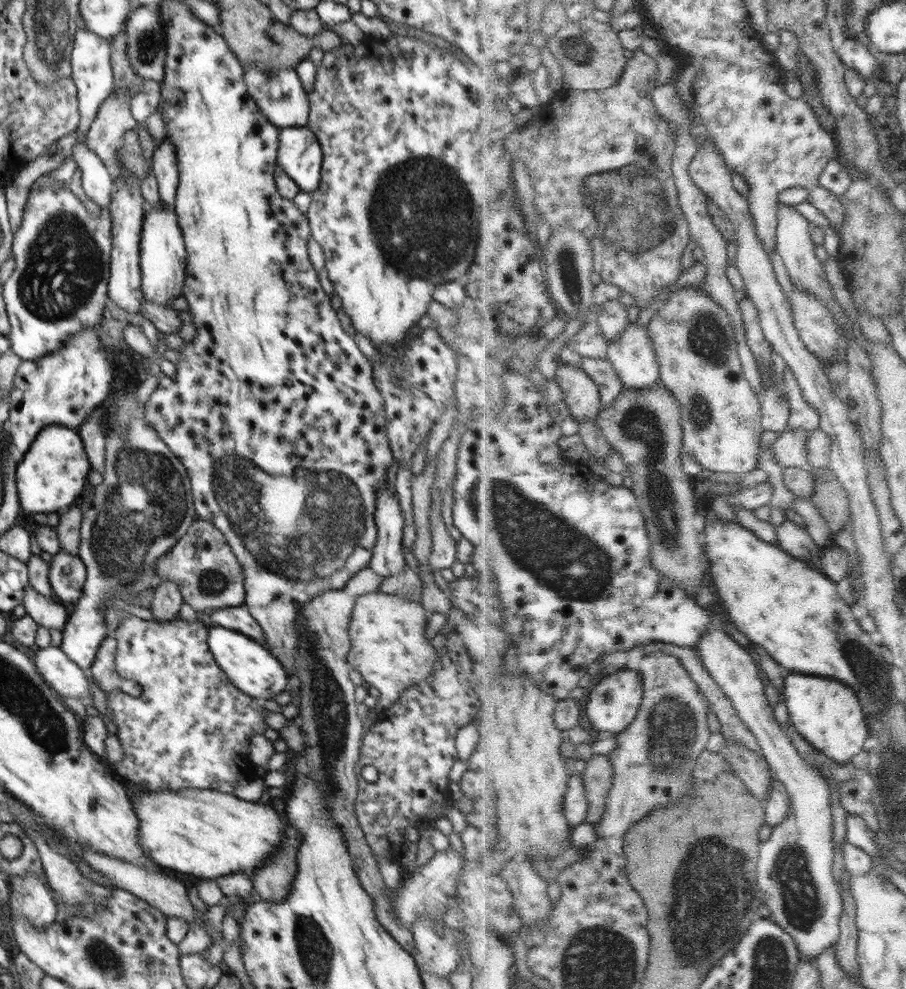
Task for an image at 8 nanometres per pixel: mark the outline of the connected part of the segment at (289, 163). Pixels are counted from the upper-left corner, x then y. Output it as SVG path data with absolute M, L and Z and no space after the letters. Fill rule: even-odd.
M308 126L281 129L276 162L302 191L311 194L320 186L323 152Z

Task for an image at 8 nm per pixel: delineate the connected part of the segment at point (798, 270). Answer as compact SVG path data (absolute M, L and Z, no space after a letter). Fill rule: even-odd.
M779 203L779 253L784 257L792 280L798 287L808 289L818 299L830 304L832 299L836 299L836 297L832 290L832 284L828 280L826 266L816 254L816 244L812 240L812 232L810 232L813 227L810 220L798 208L794 208L794 205Z

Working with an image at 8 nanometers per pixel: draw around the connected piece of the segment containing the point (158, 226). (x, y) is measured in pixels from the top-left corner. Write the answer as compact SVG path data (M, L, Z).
M160 202L160 206L148 208L144 215L140 237L141 289L143 298L154 303L171 306L171 300L182 296L186 279L186 257L182 229L178 225L175 206Z

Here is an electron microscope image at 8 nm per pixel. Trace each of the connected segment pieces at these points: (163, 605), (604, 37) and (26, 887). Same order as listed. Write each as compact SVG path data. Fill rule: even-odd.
M162 581L154 588L148 606L156 621L172 621L178 618L179 610L184 603L180 585L174 581Z
M589 16L580 22L571 21L564 25L549 41L556 57L563 63L568 88L576 90L606 90L621 82L626 73L629 58L621 39L621 32L612 29Z
M16 876L8 879L12 917L25 916L35 926L48 926L55 922L59 908L47 886L35 876Z

